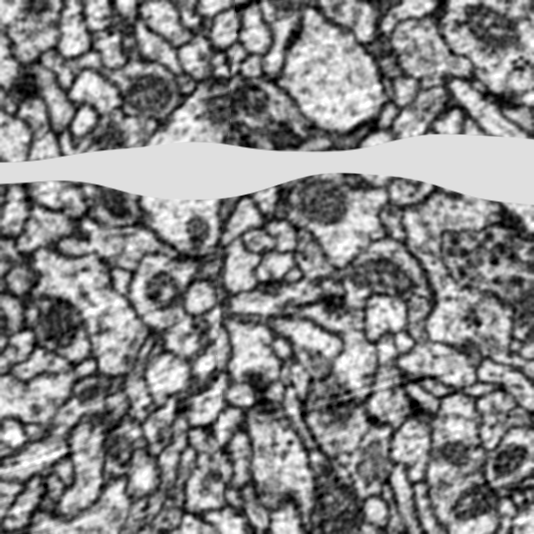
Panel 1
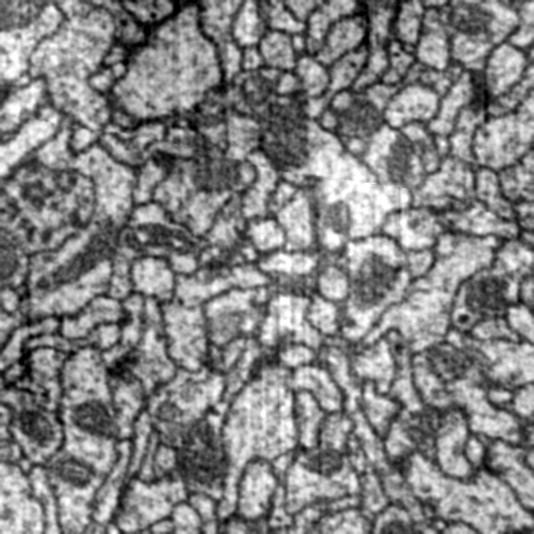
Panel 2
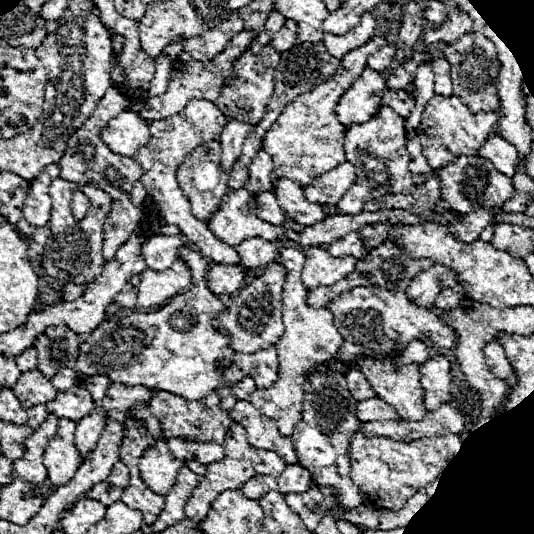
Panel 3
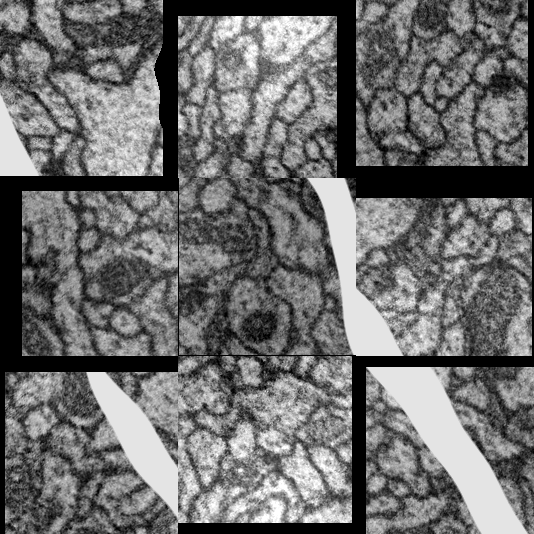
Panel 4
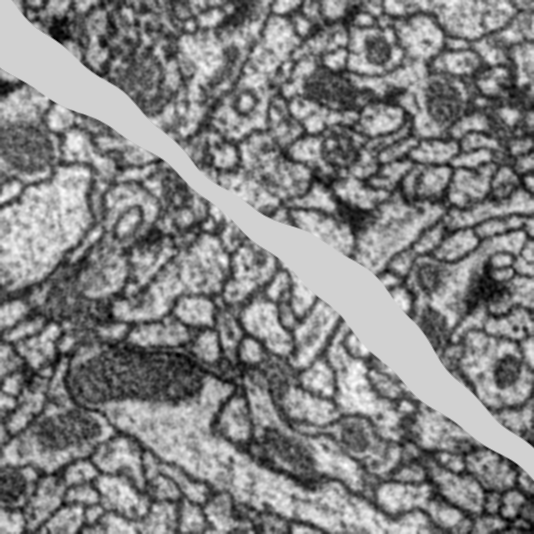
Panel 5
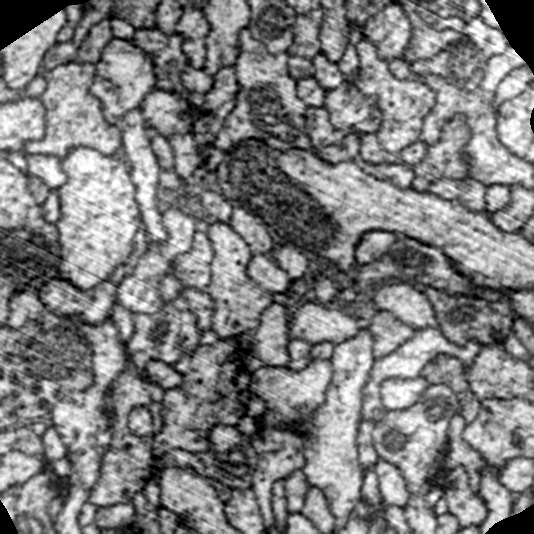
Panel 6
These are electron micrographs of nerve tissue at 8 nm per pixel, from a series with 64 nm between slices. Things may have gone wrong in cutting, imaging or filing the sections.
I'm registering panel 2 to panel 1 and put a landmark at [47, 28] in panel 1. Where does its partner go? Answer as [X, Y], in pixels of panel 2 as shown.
[456, 41]

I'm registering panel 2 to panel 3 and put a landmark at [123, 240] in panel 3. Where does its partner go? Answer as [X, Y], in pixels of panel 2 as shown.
[240, 217]

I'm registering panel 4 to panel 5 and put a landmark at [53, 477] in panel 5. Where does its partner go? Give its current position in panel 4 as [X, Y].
[420, 54]

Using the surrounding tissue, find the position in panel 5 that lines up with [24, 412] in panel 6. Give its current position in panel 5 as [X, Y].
[164, 17]

